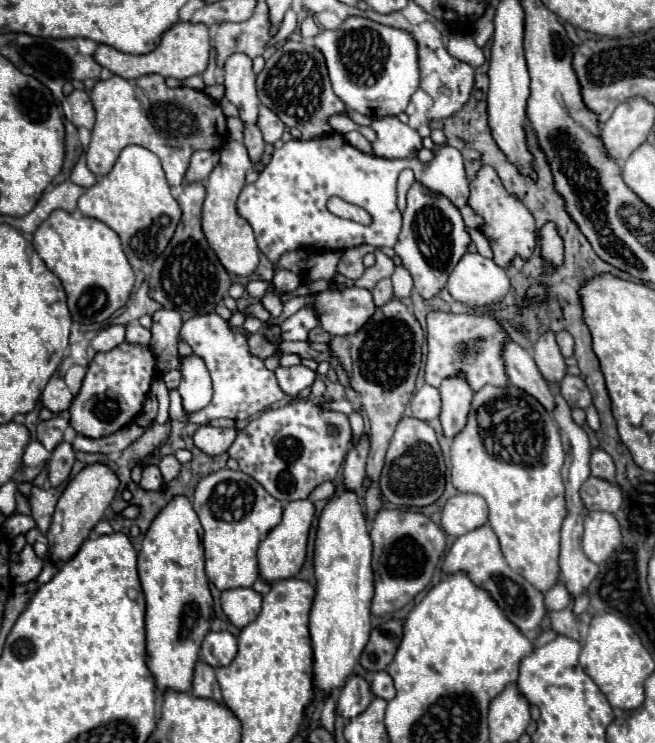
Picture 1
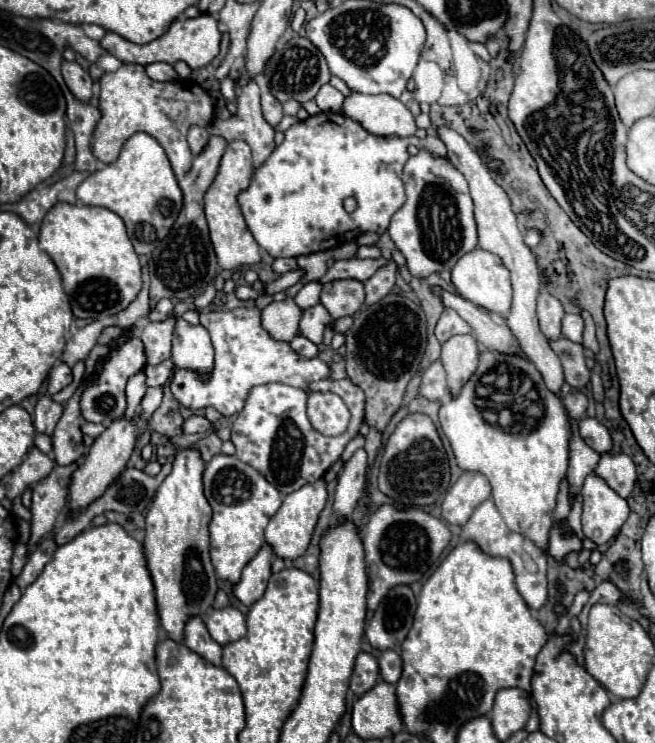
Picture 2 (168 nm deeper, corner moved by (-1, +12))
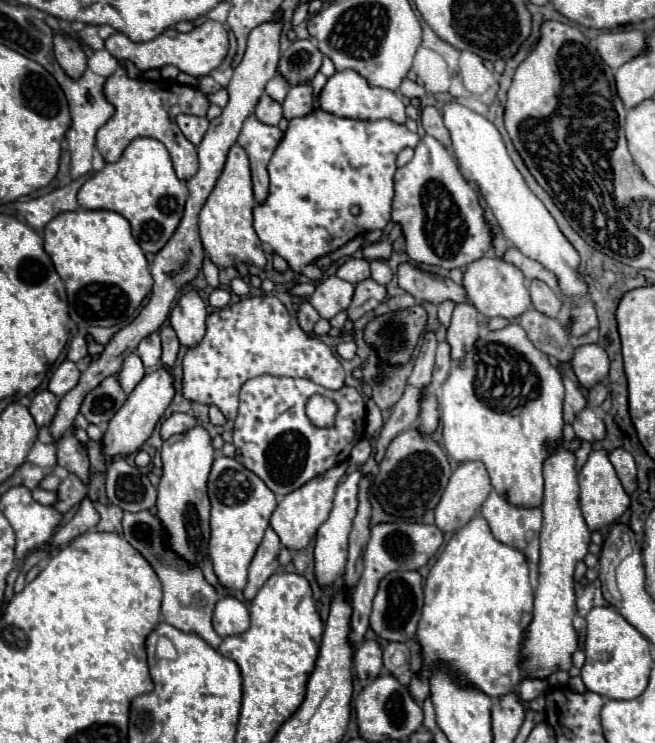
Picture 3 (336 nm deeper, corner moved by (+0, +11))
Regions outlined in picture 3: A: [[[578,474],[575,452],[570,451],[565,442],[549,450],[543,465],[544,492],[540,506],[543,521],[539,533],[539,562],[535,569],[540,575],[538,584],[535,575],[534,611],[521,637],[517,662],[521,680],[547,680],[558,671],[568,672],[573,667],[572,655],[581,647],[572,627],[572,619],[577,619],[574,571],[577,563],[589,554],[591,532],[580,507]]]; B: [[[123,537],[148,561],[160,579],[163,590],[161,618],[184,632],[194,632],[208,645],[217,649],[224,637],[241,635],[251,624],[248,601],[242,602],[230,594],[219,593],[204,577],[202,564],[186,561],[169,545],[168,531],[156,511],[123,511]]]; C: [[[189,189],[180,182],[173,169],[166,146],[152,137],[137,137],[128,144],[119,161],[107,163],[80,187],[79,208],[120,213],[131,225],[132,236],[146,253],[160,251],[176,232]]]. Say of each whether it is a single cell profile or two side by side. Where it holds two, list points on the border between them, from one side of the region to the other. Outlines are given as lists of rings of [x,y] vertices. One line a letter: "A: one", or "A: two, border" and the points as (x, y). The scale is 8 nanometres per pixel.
A: one
B: two, border (222, 594), (213, 607), (211, 623), (213, 628), (223, 637)
C: one

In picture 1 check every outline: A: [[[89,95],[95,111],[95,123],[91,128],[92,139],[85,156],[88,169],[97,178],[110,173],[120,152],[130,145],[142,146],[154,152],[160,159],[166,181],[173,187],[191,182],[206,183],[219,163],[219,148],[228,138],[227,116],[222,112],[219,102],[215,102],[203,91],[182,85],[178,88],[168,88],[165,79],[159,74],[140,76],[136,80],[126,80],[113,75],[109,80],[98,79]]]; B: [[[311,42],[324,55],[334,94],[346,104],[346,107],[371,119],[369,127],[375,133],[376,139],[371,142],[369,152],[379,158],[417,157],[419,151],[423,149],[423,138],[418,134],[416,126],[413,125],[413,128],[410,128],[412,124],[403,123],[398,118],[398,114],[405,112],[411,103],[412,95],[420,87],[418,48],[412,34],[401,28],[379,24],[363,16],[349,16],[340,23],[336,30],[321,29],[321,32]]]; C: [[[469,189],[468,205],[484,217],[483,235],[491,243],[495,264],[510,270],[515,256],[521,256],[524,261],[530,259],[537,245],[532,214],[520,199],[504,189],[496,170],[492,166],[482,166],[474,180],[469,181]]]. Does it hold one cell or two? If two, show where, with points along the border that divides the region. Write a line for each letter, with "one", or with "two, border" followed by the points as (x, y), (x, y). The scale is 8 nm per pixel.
A: two, border (218, 149), (197, 149), (189, 158), (184, 175), (185, 182)
B: two, border (397, 116), (384, 115), (382, 117), (370, 118)
C: one

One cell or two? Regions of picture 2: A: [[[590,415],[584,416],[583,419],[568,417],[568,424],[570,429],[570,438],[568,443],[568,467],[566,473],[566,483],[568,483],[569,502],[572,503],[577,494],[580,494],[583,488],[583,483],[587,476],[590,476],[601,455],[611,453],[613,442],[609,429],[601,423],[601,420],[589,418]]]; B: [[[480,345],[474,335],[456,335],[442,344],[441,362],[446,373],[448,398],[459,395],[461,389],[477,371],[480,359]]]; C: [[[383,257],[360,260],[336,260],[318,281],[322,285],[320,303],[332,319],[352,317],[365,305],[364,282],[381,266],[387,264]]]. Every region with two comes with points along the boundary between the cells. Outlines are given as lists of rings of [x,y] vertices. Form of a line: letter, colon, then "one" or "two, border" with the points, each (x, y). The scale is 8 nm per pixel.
A: two, border (580, 419), (578, 421), (580, 437), (600, 455)
B: one
C: two, border (363, 283), (358, 279), (344, 278), (326, 281), (321, 284)

